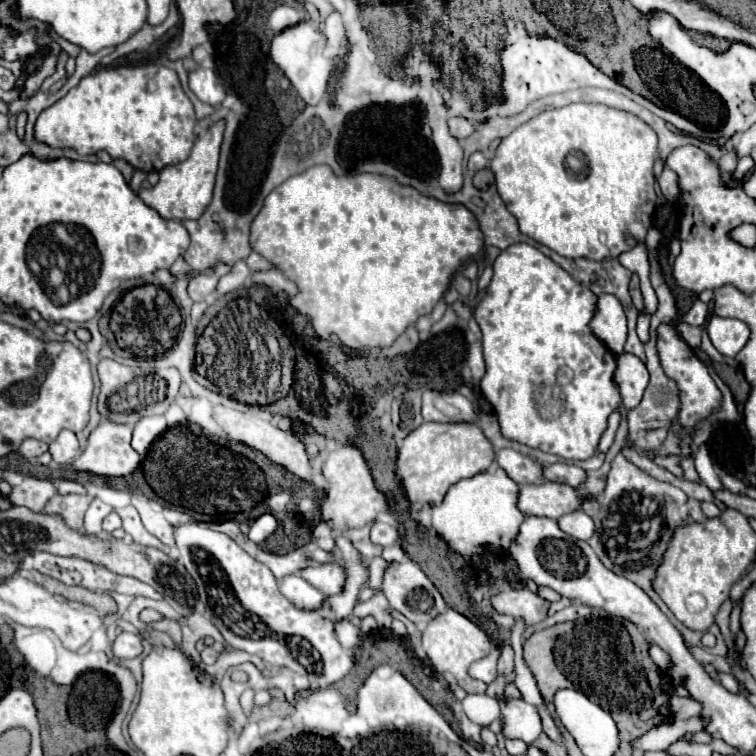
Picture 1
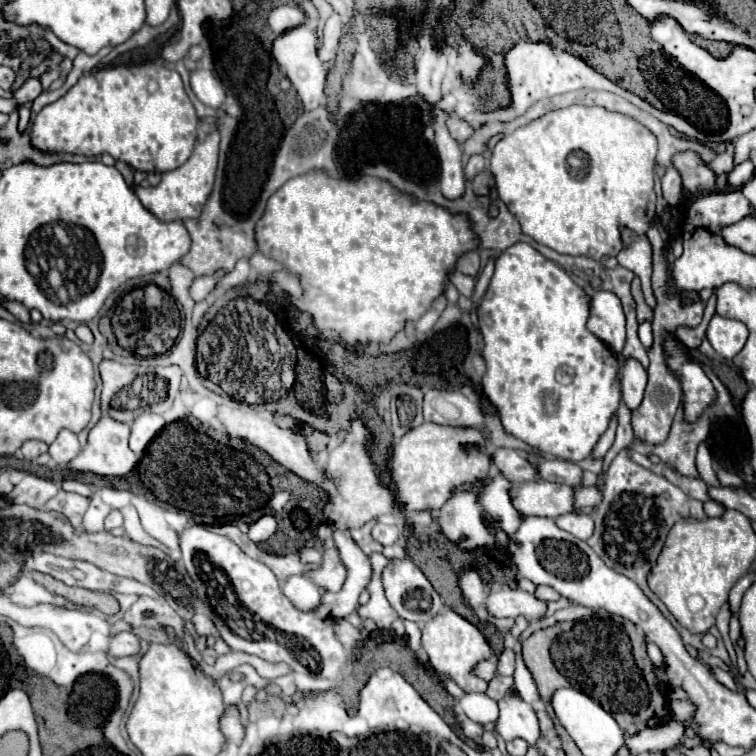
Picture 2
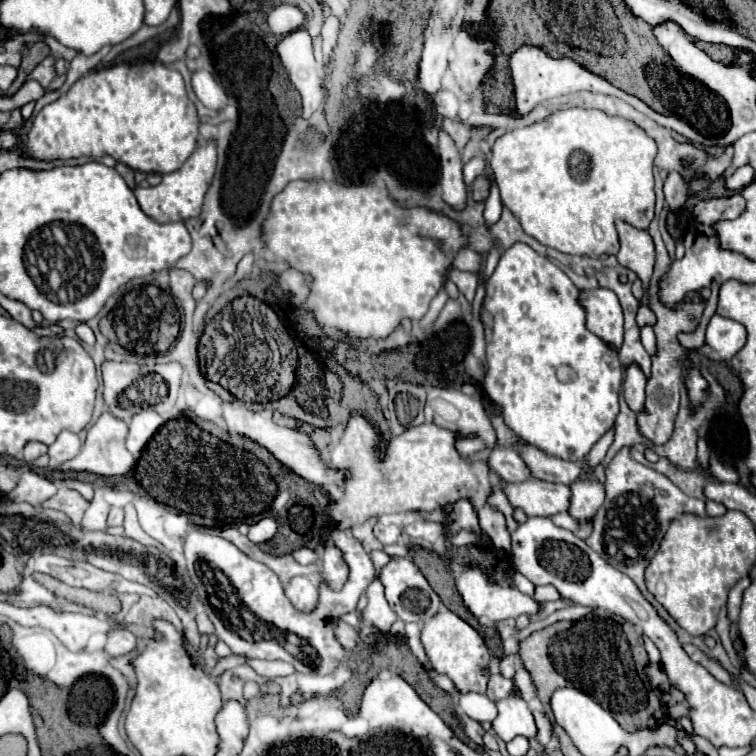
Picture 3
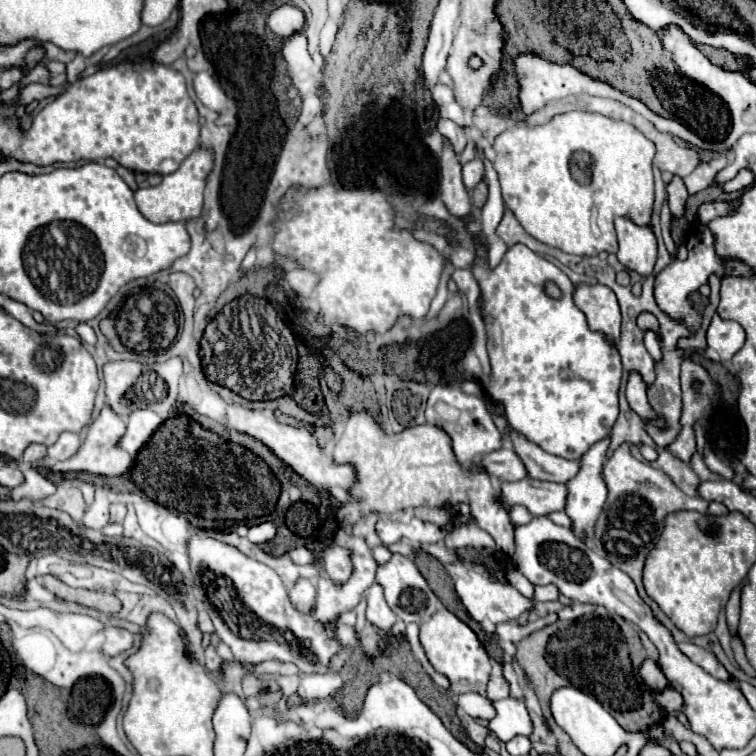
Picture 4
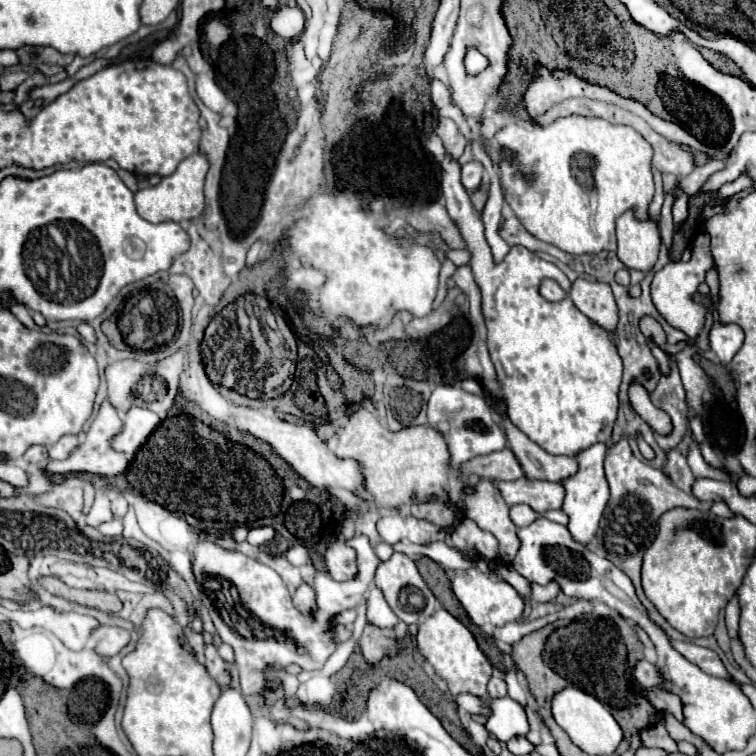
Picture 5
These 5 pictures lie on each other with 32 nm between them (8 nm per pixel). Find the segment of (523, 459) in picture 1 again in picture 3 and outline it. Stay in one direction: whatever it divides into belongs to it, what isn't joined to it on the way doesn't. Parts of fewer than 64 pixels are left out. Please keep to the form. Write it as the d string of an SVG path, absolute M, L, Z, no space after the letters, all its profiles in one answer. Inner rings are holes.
M498 446L488 456L486 462L490 470L504 482L522 482L530 478L530 470L520 458L520 454L510 446Z

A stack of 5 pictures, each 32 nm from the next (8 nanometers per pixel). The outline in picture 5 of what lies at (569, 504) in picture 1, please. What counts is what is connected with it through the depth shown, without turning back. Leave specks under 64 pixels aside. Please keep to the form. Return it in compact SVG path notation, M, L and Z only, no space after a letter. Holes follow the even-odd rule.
M518 478L510 482L498 482L498 490L502 492L504 500L514 504L528 504L536 512L558 510L564 500L564 488L558 482L544 482L544 480L530 480Z

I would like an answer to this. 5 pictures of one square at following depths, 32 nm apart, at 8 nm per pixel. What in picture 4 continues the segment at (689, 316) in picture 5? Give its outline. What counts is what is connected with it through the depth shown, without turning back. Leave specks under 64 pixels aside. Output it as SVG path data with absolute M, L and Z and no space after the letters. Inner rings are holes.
M708 202L708 204L702 204L698 208L698 220L700 220L700 228L698 228L698 238L700 240L688 240L686 248L688 248L688 260L672 260L660 274L656 274L654 278L654 300L658 304L658 308L670 316L672 320L684 324L690 334L696 334L696 331L699 329L702 320L702 312L699 308L692 307L692 304L689 304L688 297L692 292L696 292L702 284L708 284L708 276L710 274L718 274L722 276L724 270L728 268L730 274L736 274L736 276L746 276L750 274L750 268L738 260L720 260L714 252L714 238L712 234L708 232L706 224L716 218L716 216L726 216L732 212L732 208L736 206L738 202L730 204L730 202Z

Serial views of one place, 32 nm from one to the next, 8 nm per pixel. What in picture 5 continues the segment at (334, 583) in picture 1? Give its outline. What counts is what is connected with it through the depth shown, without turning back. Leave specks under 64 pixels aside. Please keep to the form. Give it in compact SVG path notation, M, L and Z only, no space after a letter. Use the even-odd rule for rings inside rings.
M336 540L328 546L328 574L336 580L336 582L346 582L346 580L352 580L356 578L358 574L358 564L356 564L356 552Z

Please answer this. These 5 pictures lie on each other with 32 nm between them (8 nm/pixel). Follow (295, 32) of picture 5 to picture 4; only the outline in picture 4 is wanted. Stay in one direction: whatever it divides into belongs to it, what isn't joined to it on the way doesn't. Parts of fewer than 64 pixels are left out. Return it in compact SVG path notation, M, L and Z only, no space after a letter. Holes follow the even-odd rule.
M284 4L270 14L268 28L278 36L288 38L288 36L292 36L304 28L304 12L296 6Z

